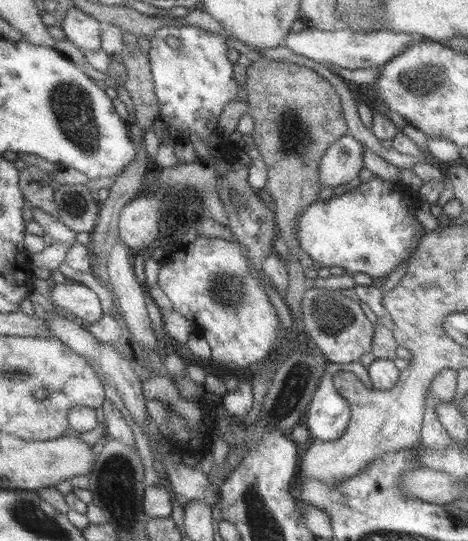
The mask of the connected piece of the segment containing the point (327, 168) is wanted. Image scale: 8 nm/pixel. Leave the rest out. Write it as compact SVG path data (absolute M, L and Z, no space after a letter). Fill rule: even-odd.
M344 134L333 144L330 144L321 157L318 170L320 188L329 186L333 189L339 184L345 185L349 180L359 176L361 168L363 168L362 144L349 134Z

